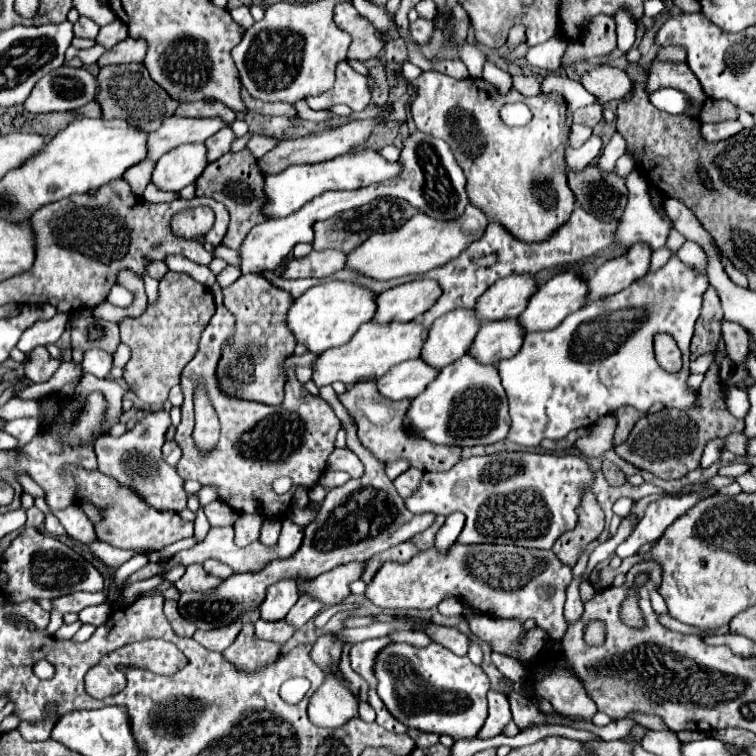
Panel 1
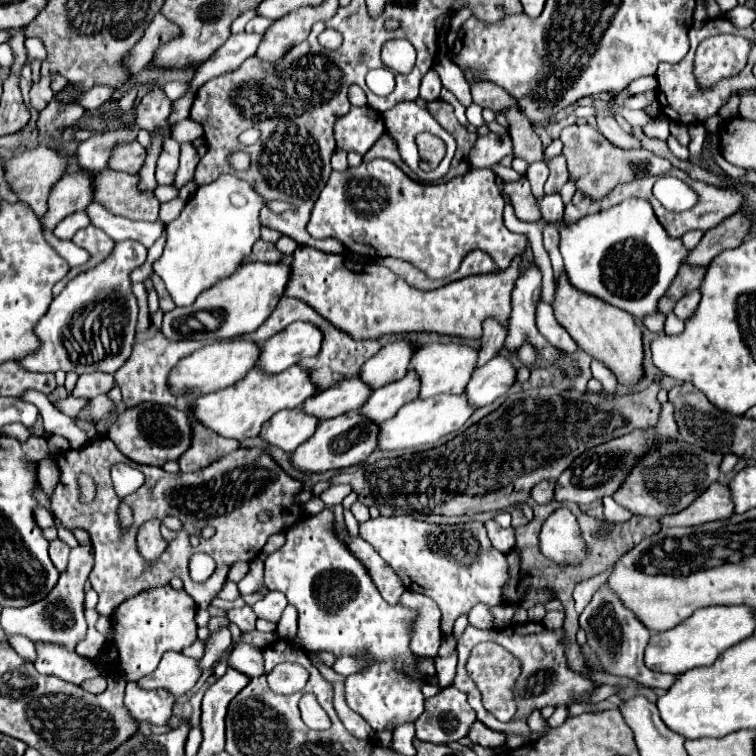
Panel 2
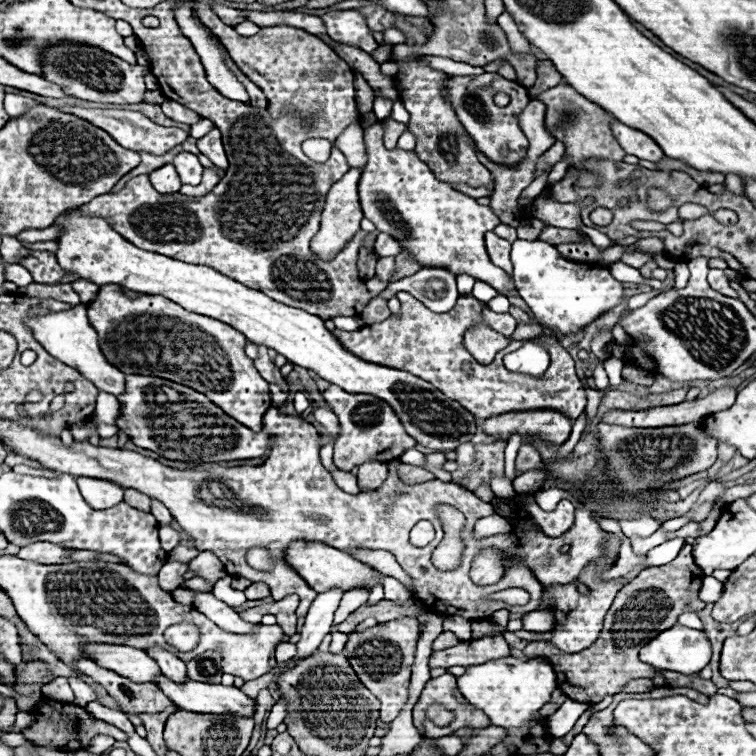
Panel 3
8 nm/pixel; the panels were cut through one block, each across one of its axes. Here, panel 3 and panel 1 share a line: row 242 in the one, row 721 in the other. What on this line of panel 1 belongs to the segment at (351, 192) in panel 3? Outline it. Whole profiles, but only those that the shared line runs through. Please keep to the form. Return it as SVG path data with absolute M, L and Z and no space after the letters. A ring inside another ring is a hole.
M328 674L326 682L312 694L308 704L308 716L312 724L324 728L338 728L358 714L358 700Z

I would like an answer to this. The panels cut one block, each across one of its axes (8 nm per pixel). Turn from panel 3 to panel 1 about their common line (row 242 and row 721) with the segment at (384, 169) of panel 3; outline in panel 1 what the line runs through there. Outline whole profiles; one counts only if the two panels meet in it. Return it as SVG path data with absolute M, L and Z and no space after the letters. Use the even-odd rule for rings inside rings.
M390 644L378 656L376 678L378 696L407 727L448 734L454 740L474 738L488 716L488 676L480 666L474 666L468 656L456 656L440 644L430 644L422 650L410 644Z

